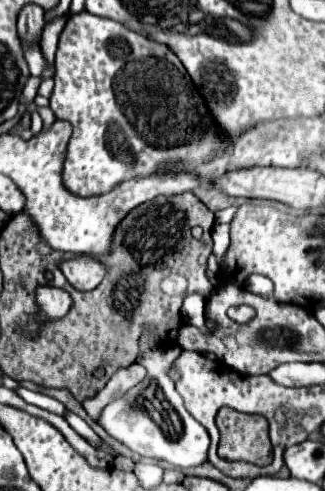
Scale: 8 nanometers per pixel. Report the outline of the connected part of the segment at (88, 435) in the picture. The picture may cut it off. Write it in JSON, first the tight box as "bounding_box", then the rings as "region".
{"bounding_box":[66,411,102,449],"region":[[[68,411],[68,413],[66,413],[66,421],[68,421],[84,439],[88,439],[88,443],[92,443],[96,449],[100,449],[100,441],[102,441],[102,439],[90,429],[90,425],[88,425],[84,419],[80,419],[78,415],[74,415],[74,413]]]}

